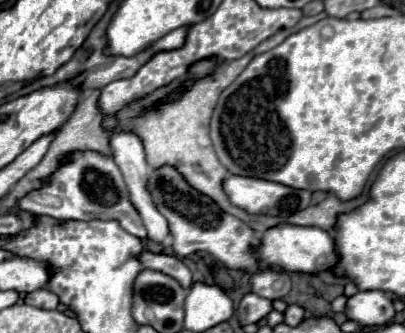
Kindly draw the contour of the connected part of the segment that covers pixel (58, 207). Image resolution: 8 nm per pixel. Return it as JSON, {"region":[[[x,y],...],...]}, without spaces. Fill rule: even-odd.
{"region":[[[70,152],[60,160],[60,166],[48,176],[48,180],[38,188],[28,192],[20,202],[18,210],[26,210],[32,214],[46,214],[62,220],[118,220],[124,230],[138,238],[146,238],[146,228],[130,202],[128,188],[120,170],[116,168],[112,156],[100,152]]]}

